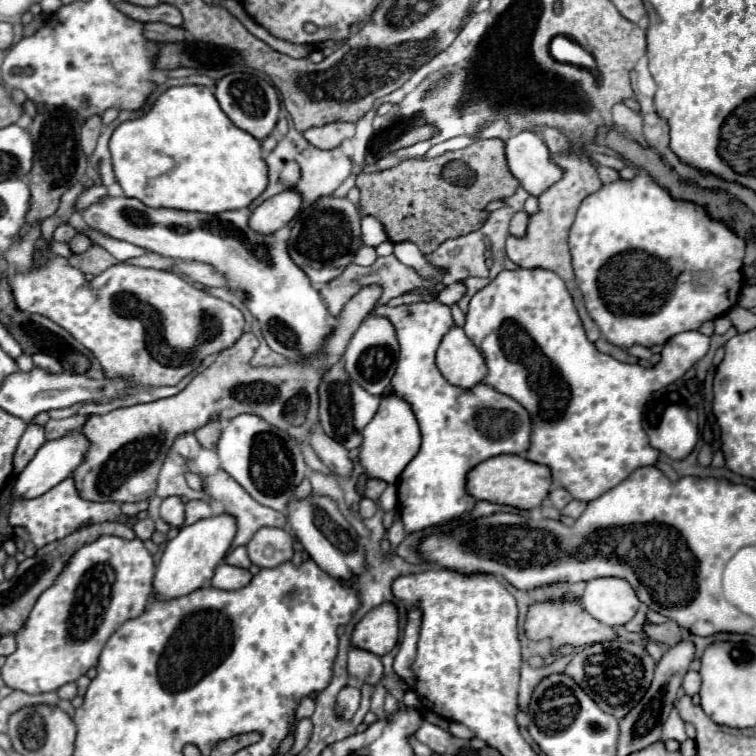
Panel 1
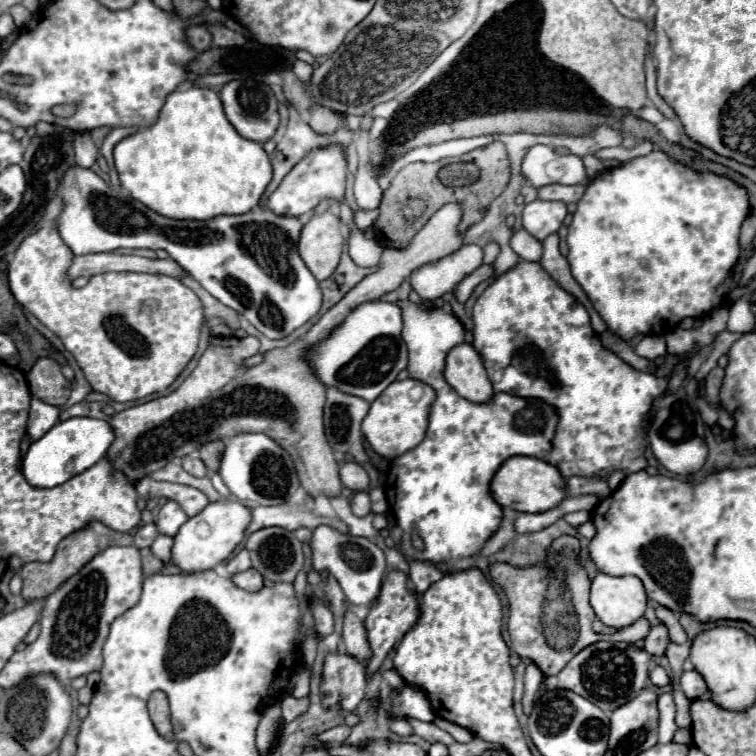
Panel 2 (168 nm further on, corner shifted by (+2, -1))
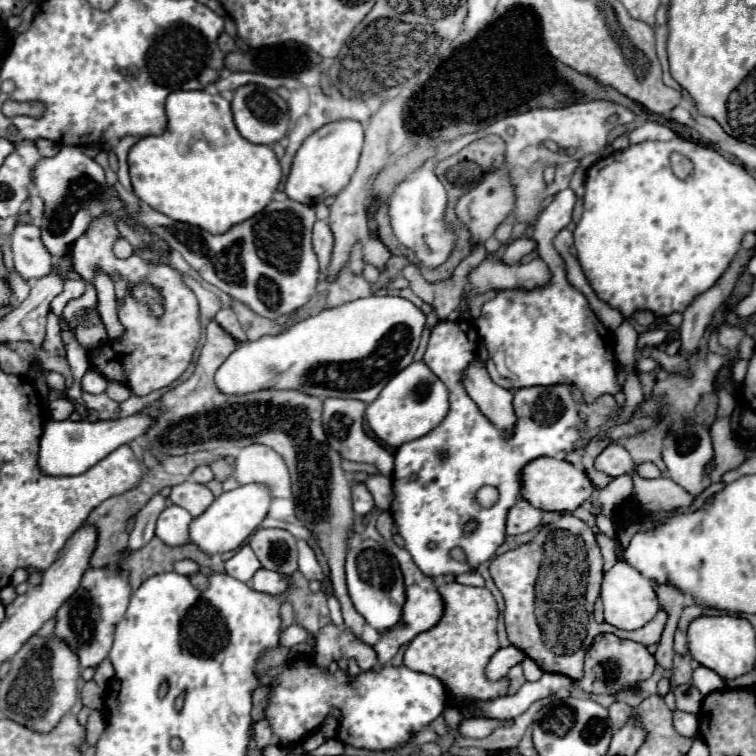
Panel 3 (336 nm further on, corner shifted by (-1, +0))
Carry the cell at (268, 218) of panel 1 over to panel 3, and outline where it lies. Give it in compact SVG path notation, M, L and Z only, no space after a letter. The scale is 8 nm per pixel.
M336 121L320 127L298 149L290 175L286 179L284 193L292 201L304 205L316 205L322 203L326 197L338 195L350 183L350 177L356 171L362 143L364 143L364 127L358 121Z

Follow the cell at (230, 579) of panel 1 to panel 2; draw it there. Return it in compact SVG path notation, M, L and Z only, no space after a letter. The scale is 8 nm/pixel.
M253 568L245 570L245 572L239 572L231 578L239 588L247 590L247 592L257 592L259 588L263 588L263 576L259 572L255 572Z

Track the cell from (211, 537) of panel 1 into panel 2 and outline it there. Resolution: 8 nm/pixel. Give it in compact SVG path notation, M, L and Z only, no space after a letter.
M219 500L211 502L197 516L189 518L177 532L171 562L177 564L183 572L203 572L215 568L219 562L227 560L237 544L243 540L247 526L251 524L251 508L241 502Z

